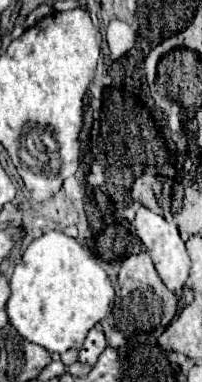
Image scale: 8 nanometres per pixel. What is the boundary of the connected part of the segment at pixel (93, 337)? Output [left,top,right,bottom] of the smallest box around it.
[79,327,107,365]

